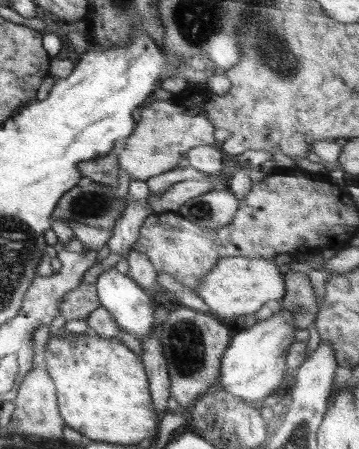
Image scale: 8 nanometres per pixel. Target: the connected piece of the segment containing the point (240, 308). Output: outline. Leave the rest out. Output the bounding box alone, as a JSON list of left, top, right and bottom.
[193,256,285,322]

